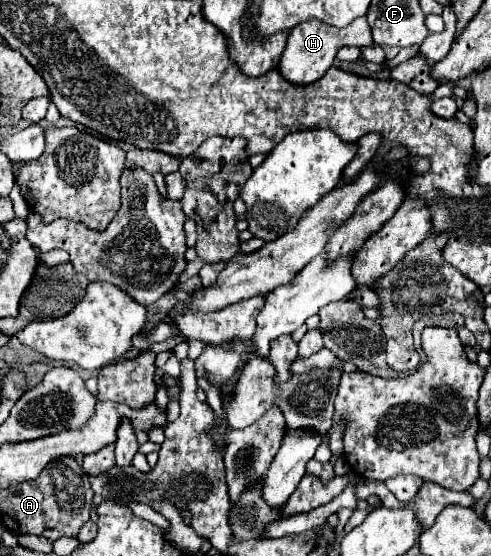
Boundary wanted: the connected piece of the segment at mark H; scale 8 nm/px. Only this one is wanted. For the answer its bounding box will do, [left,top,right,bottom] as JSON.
[279,17,373,83]

